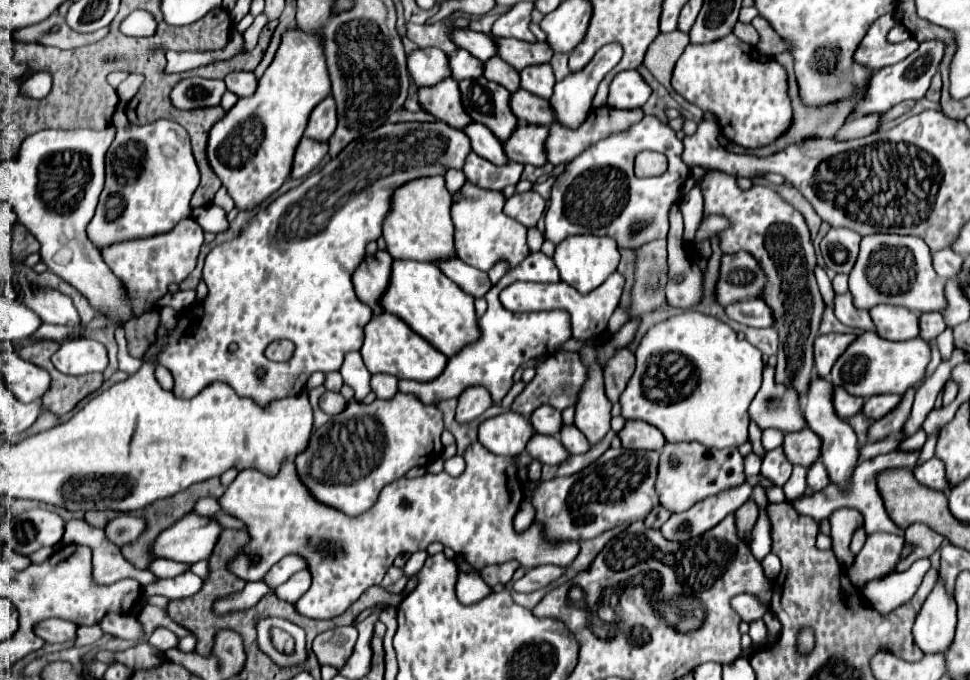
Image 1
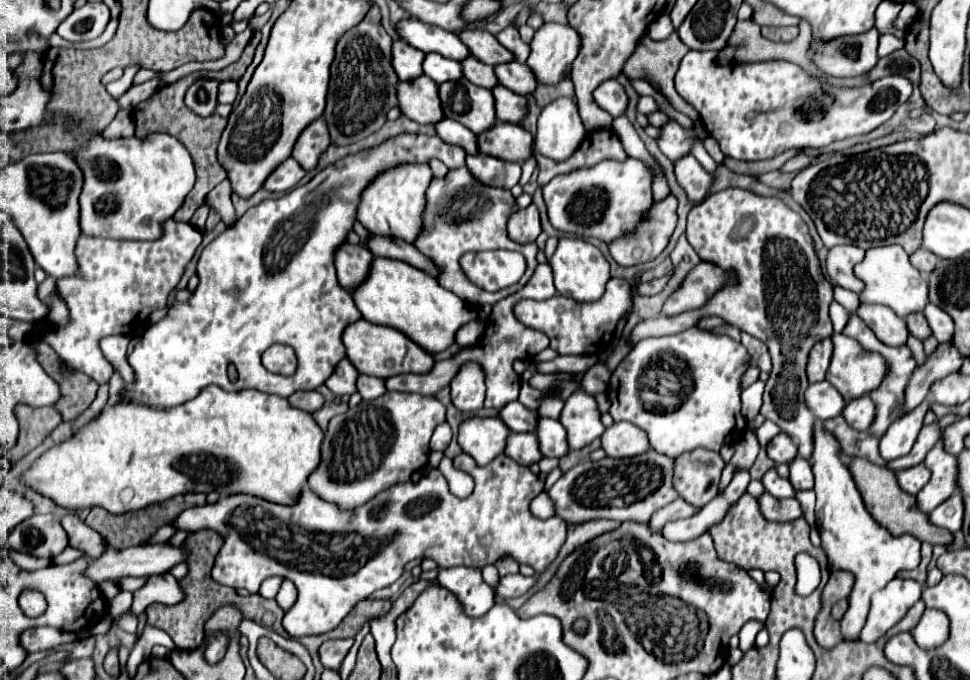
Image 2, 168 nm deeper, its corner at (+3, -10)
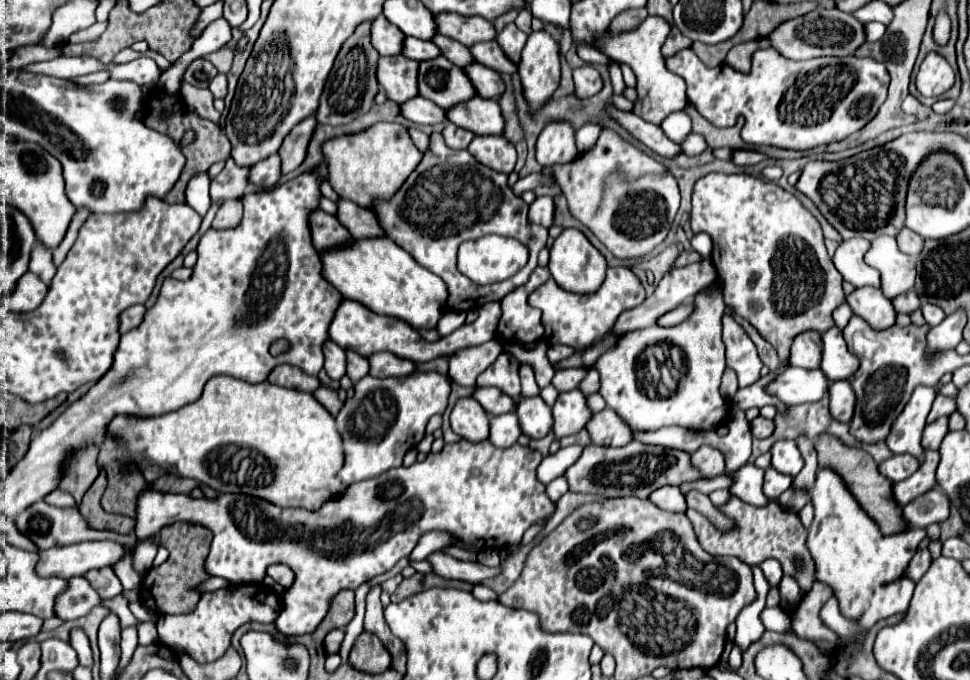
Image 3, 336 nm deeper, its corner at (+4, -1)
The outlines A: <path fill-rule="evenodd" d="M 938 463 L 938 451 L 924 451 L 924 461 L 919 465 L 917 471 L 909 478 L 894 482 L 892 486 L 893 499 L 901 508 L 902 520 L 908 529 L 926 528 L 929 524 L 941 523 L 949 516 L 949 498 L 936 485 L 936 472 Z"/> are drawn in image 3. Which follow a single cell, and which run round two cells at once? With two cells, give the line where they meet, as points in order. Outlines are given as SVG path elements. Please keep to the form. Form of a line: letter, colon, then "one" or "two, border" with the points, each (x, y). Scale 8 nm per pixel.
A: two, border (936, 486), (910, 499), (902, 506)

